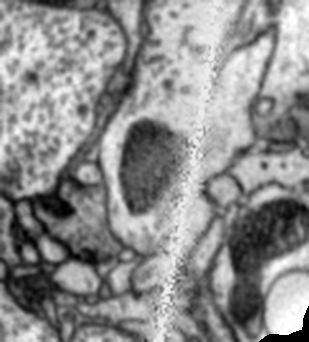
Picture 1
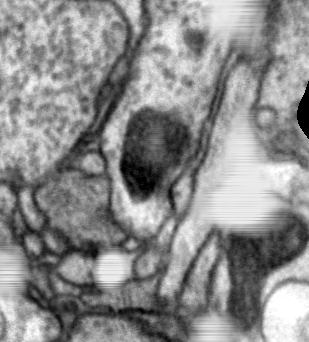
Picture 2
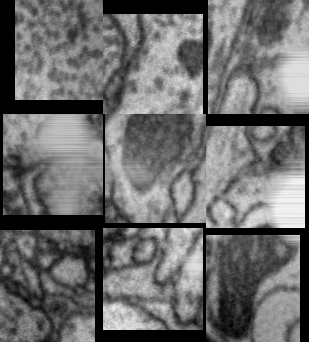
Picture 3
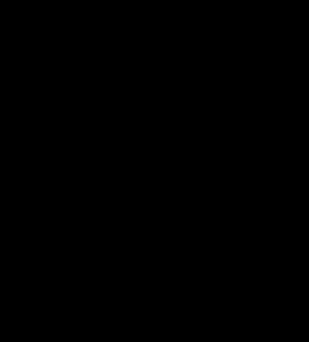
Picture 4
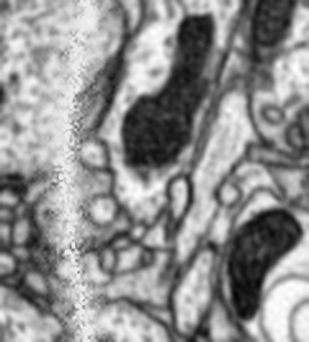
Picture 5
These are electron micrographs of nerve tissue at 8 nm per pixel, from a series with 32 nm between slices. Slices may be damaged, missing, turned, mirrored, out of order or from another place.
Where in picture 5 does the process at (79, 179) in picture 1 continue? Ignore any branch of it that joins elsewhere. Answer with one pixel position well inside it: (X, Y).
(95, 153)

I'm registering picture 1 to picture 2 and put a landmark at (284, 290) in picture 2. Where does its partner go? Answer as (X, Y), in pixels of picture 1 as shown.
(286, 280)

